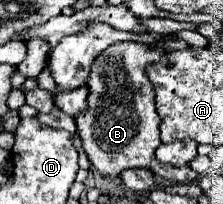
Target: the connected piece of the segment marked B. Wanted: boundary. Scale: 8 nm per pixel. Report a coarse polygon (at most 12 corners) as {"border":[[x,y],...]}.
{"border":[[118,42],[90,66],[82,148],[102,176],[156,160],[160,116],[146,68],[168,50]]}

